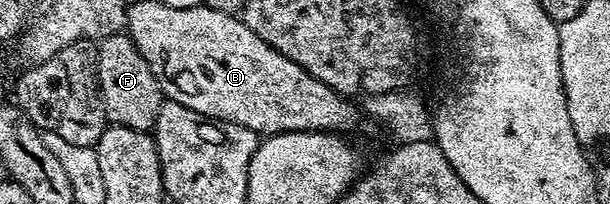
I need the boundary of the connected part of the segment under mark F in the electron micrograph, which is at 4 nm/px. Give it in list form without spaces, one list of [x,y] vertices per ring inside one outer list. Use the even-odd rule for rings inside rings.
[[[107,36],[99,41],[96,49],[96,82],[104,107],[104,119],[109,125],[139,132],[155,129],[158,110],[166,97],[160,90],[158,78],[154,78],[146,58],[142,58],[131,36]]]

